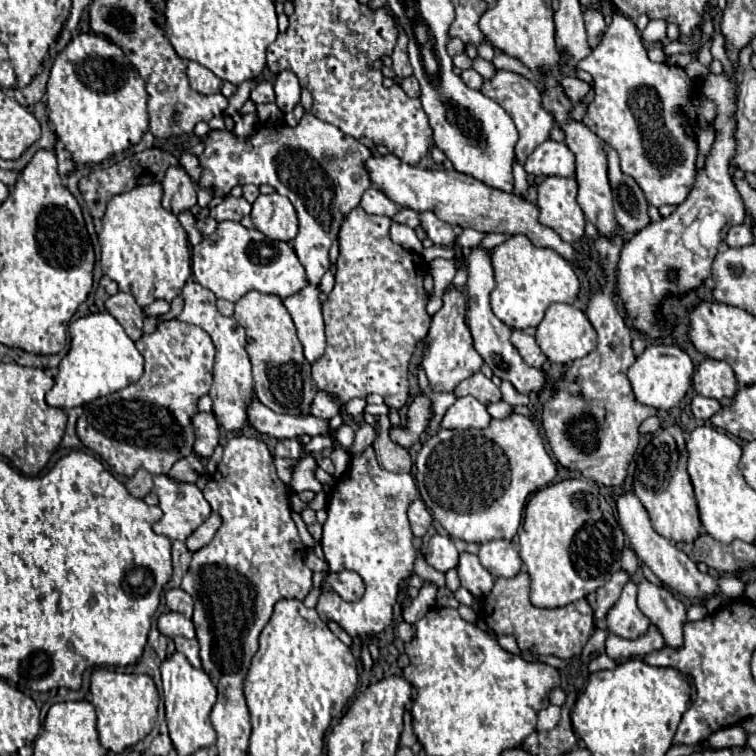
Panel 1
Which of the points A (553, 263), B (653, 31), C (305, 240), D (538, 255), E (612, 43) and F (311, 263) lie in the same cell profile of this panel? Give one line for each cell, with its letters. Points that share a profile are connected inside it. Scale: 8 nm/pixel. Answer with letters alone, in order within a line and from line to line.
A D
B
C F
E

